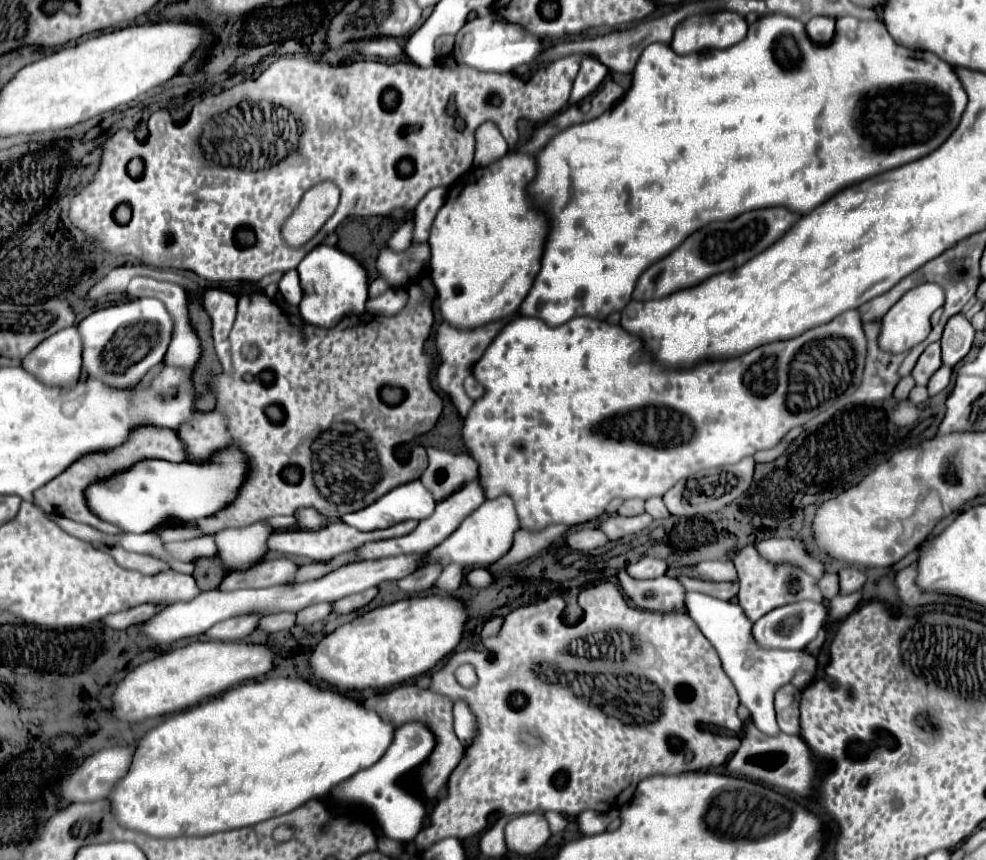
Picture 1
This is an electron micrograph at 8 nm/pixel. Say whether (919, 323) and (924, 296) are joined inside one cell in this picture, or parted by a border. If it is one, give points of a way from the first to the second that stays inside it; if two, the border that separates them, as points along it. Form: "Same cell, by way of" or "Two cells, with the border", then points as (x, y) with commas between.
Same cell, by way of (918, 310)

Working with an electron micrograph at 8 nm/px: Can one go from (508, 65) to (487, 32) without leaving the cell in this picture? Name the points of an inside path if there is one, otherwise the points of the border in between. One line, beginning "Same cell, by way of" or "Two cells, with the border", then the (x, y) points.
Same cell, by way of (494, 49)

